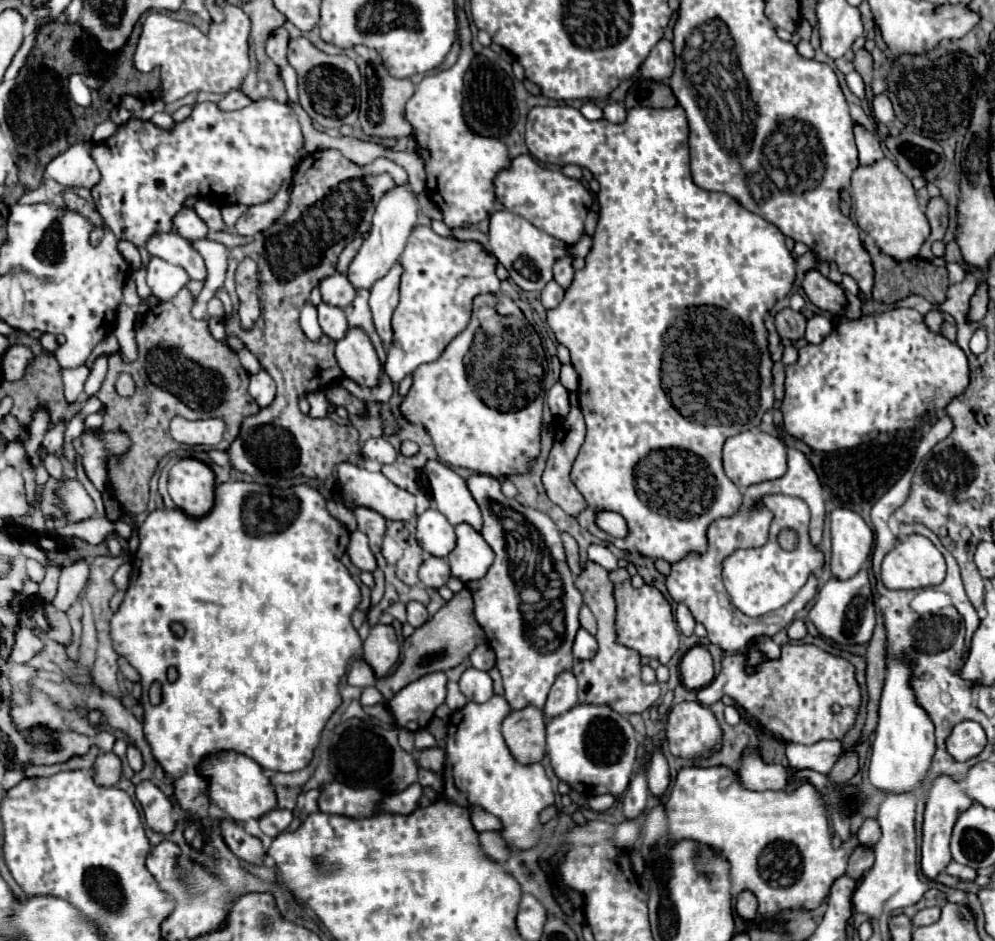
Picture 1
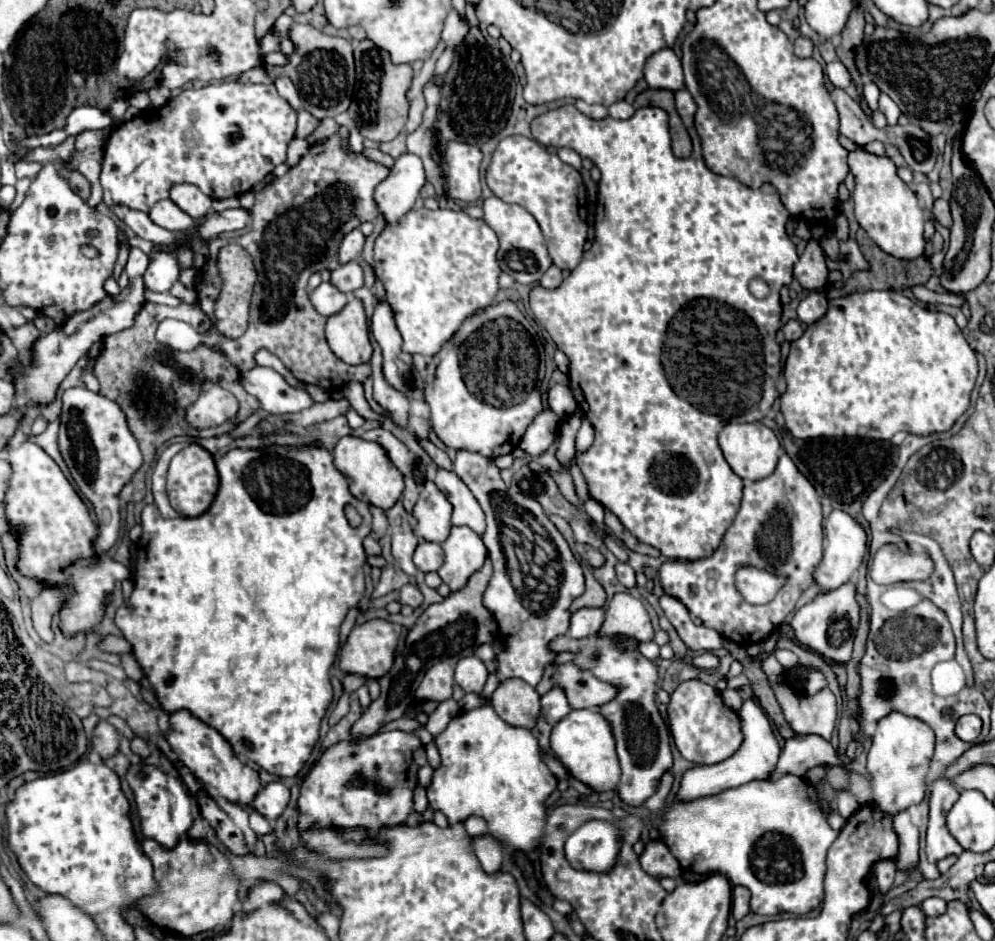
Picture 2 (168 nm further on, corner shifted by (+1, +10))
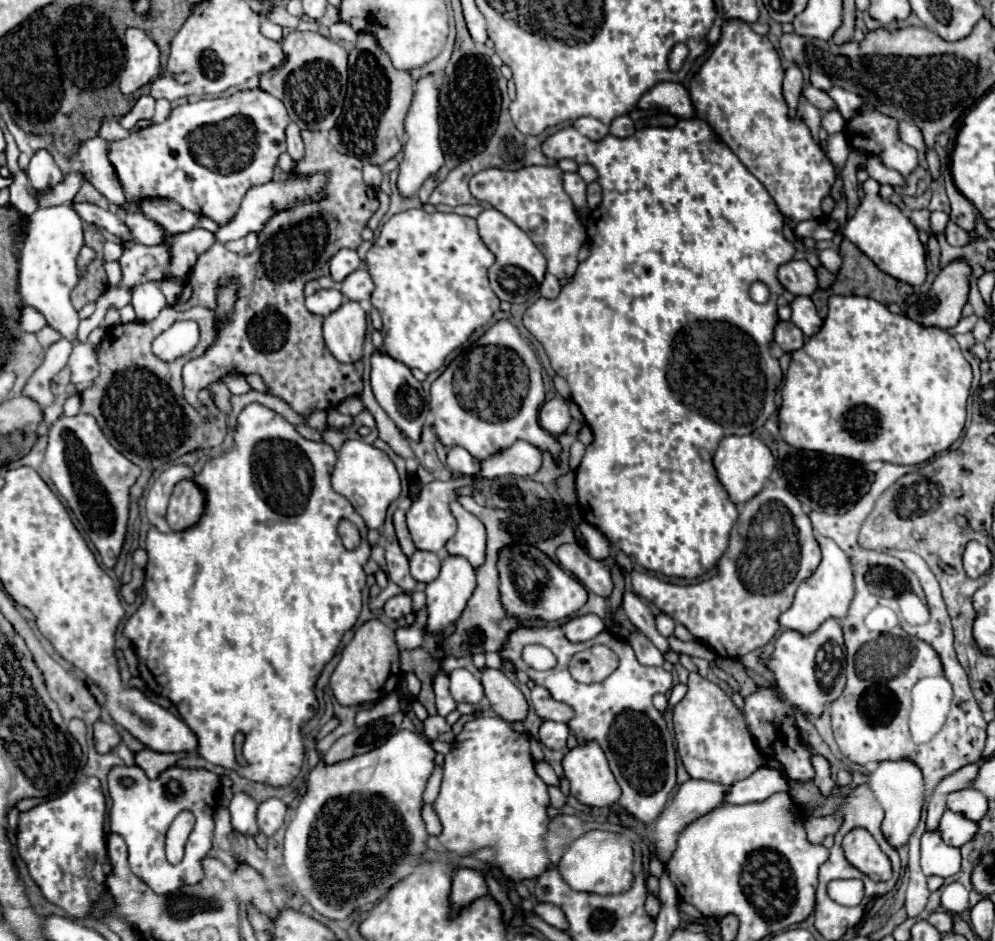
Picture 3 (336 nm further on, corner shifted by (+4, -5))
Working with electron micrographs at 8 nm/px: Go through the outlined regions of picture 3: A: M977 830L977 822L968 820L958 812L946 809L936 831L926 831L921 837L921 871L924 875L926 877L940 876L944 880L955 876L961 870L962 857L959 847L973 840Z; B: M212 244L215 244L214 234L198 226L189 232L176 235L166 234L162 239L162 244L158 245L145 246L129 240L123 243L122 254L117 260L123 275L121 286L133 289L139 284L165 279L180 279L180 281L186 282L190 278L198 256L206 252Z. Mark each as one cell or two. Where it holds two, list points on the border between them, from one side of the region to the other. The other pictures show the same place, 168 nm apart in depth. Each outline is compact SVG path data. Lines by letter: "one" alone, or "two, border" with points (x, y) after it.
A: two, border (937, 829), (945, 843), (958, 848)
B: one

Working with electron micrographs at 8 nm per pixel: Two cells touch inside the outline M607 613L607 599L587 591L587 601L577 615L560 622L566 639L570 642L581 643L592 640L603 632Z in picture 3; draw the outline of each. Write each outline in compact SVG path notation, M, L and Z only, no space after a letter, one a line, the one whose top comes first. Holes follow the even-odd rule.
M587 591L587 601L580 610L577 612L577 616L583 616L584 614L596 614L596 616L603 618L607 613L607 599L602 596L597 596L594 592Z
M596 614L573 616L567 621L560 622L566 639L570 642L581 643L592 640L597 634L603 632L605 620Z

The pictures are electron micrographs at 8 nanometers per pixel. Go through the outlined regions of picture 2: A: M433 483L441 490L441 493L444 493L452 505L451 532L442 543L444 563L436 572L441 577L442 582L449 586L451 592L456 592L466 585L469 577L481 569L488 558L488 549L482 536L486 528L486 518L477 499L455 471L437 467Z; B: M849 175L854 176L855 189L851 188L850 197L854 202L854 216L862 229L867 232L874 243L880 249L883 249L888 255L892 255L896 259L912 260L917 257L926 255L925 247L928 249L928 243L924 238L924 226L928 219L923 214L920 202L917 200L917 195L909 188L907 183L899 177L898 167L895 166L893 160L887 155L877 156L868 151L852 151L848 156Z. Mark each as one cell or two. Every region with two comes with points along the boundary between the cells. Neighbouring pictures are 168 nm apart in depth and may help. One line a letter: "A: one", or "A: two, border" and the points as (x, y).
A: two, border (452, 526), (466, 525), (481, 536)
B: one

